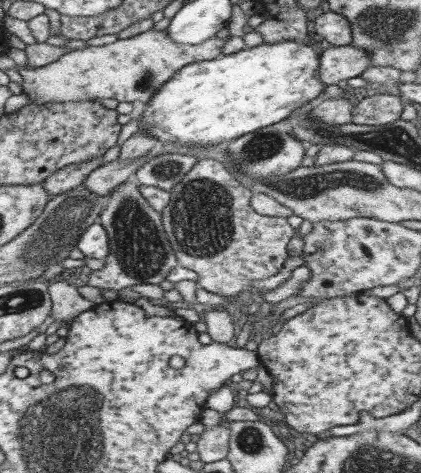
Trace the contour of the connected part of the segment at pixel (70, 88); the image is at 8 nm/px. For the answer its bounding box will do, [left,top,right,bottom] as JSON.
[18,29,228,105]

